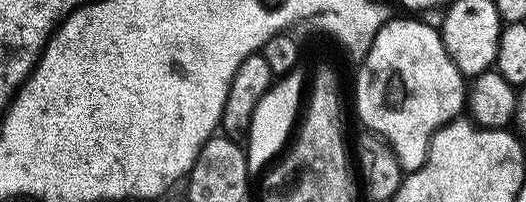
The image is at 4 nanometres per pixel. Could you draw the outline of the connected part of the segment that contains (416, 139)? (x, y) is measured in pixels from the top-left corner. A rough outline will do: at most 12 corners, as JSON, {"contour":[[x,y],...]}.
{"contour":[[385,21],[356,74],[356,114],[422,168],[465,109],[439,29]]}

